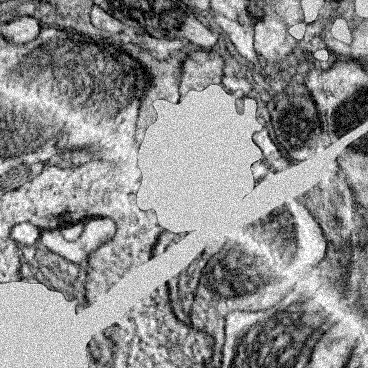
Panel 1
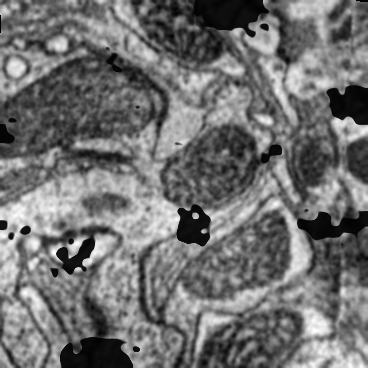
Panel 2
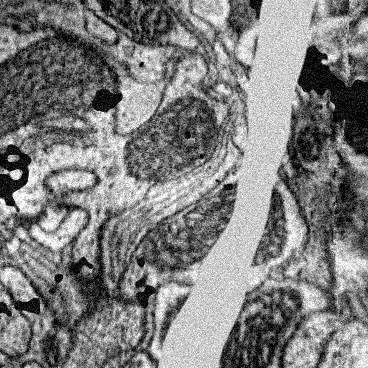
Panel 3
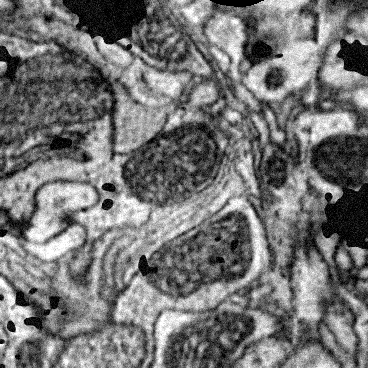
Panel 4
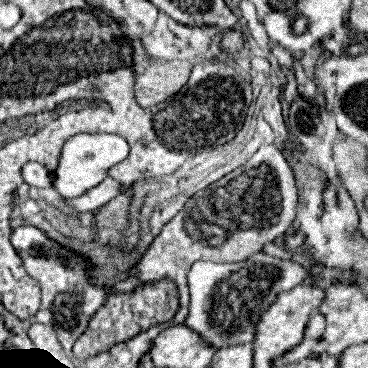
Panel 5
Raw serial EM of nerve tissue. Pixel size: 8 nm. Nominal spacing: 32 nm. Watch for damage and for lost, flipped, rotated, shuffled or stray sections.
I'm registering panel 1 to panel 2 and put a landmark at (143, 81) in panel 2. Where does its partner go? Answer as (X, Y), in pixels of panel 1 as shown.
(113, 57)

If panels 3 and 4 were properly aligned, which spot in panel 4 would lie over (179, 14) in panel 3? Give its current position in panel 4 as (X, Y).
(196, 39)

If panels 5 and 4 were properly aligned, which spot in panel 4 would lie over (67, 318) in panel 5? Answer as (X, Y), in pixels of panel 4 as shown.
(33, 364)

